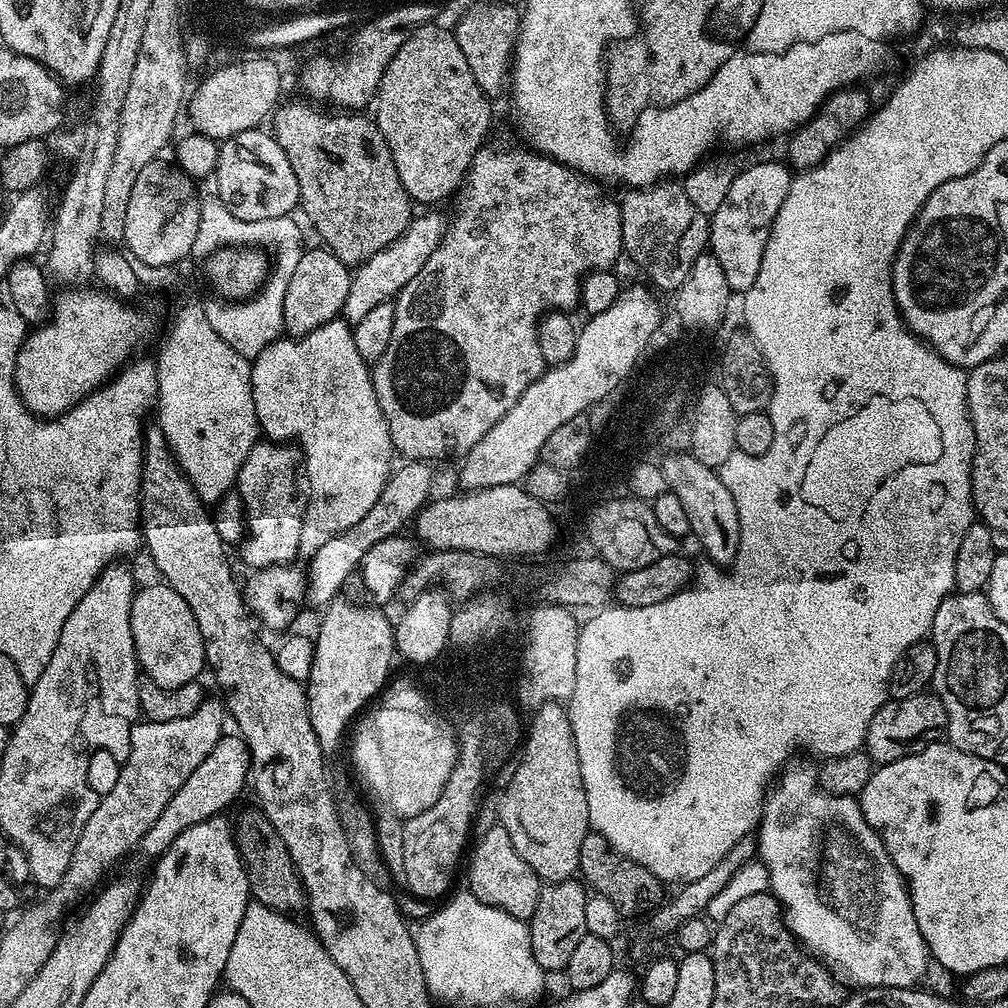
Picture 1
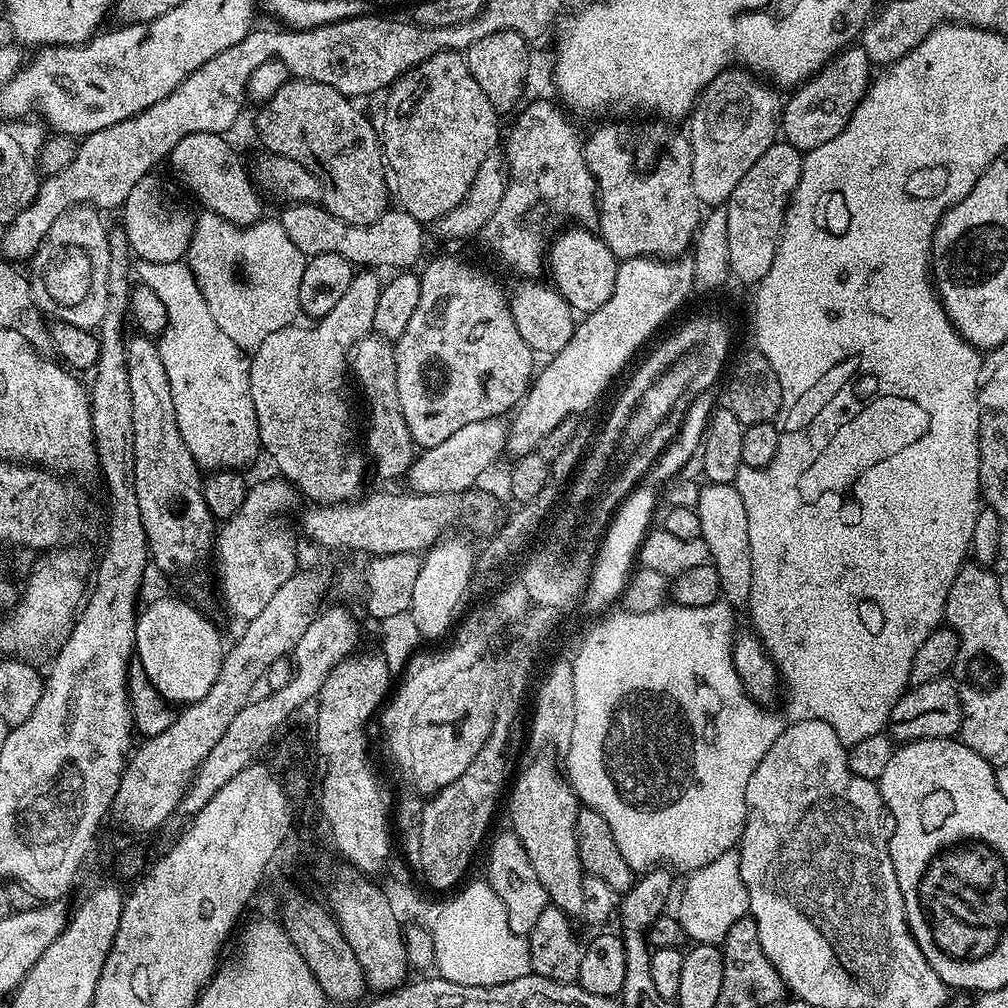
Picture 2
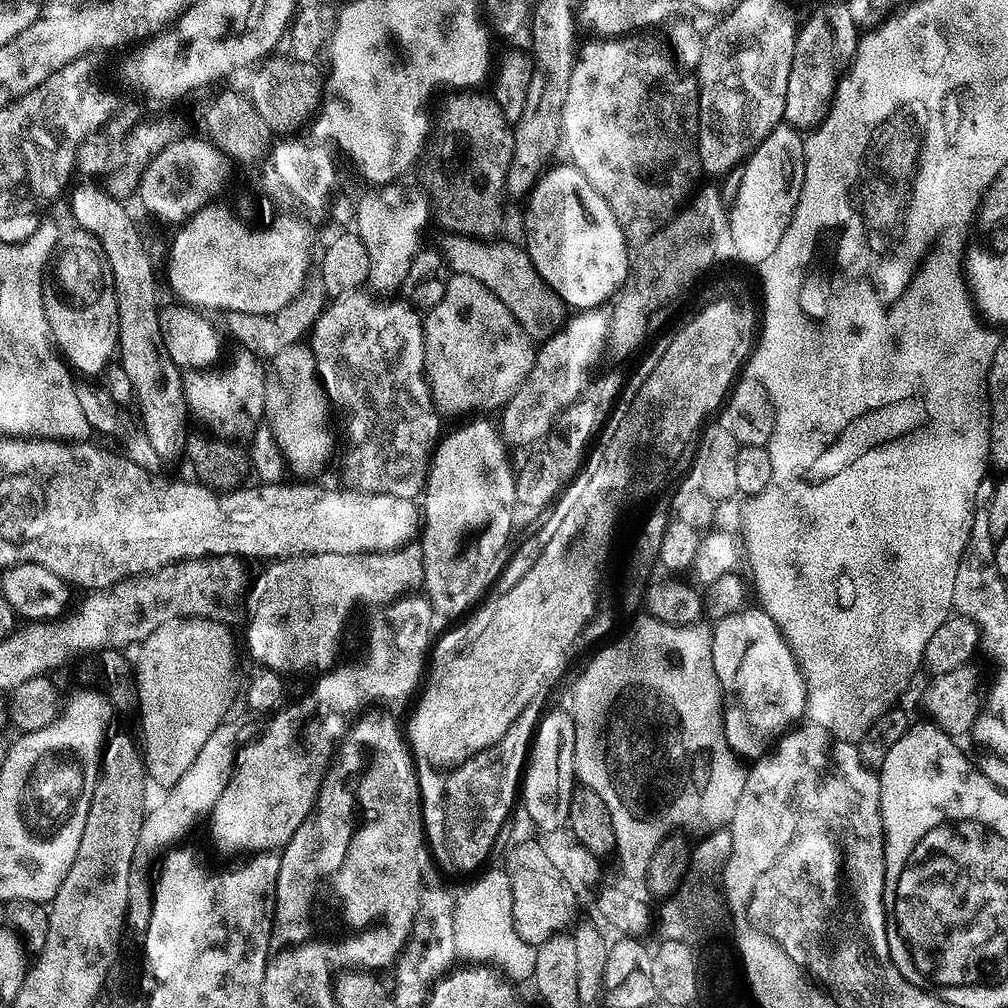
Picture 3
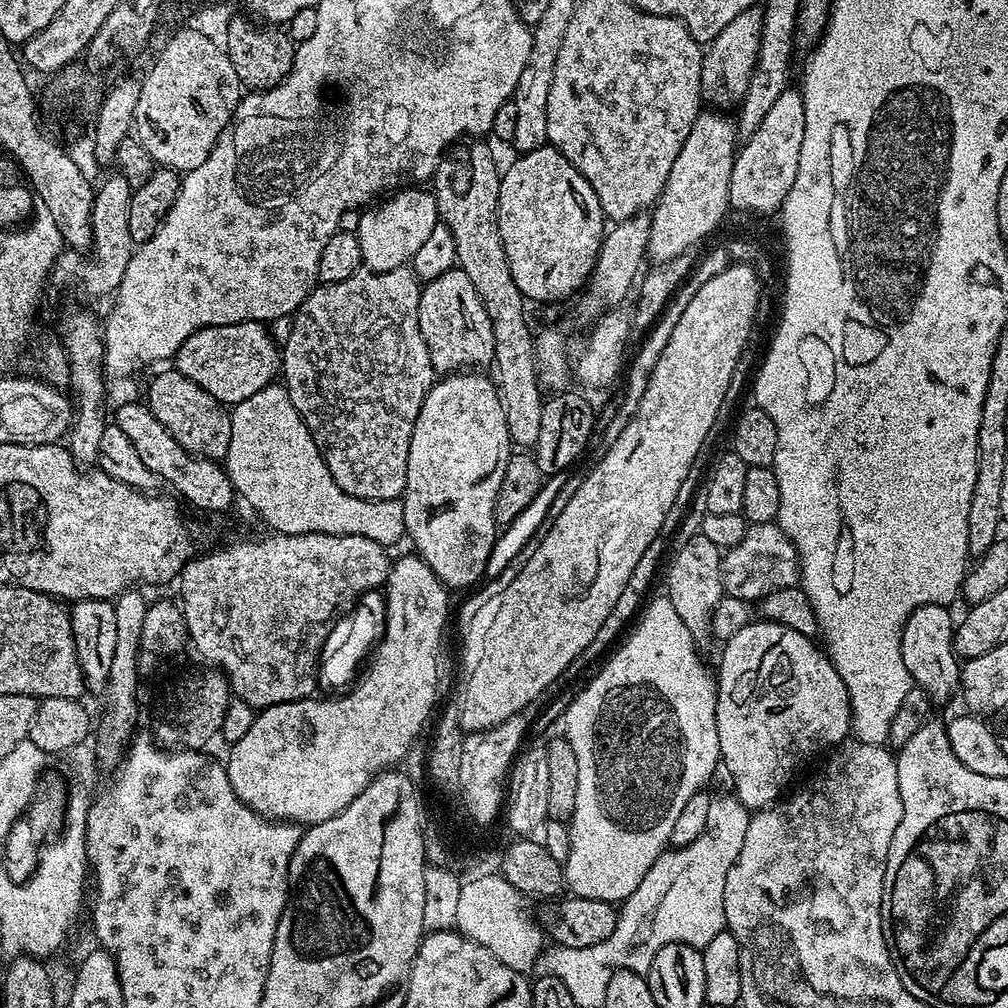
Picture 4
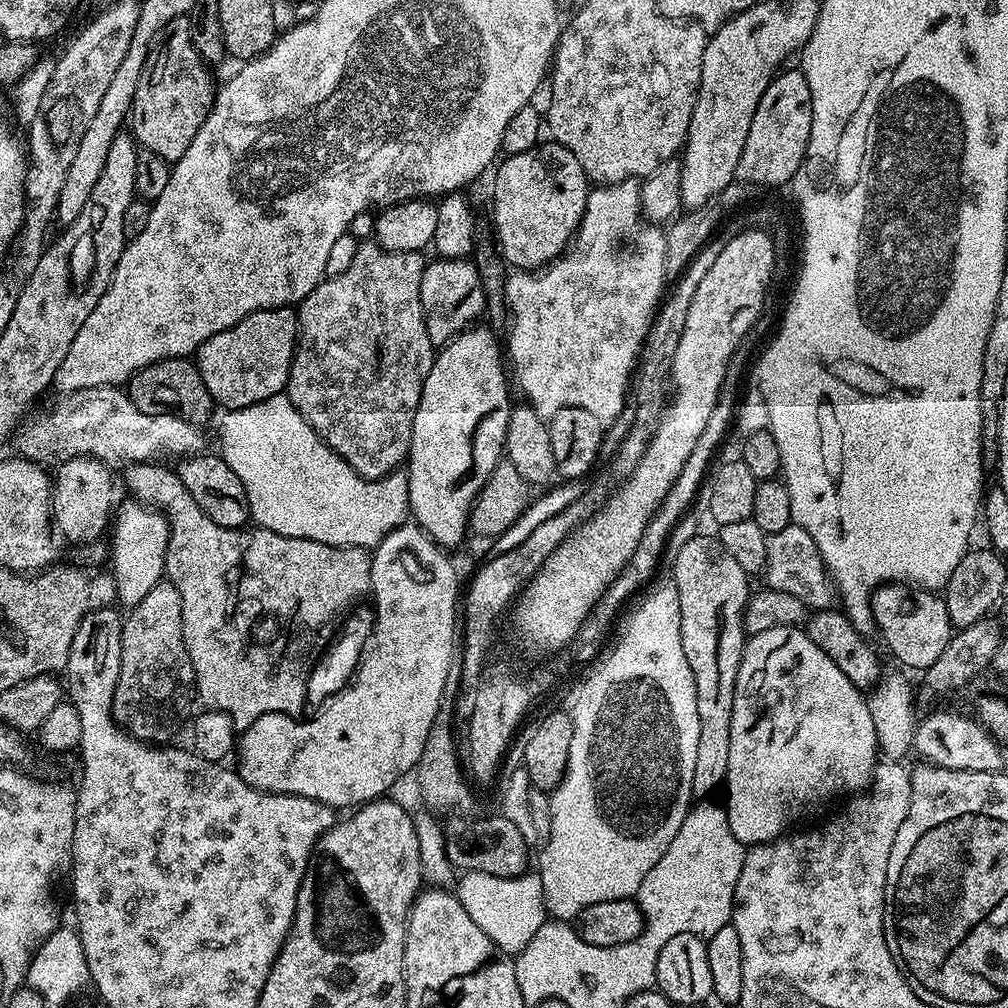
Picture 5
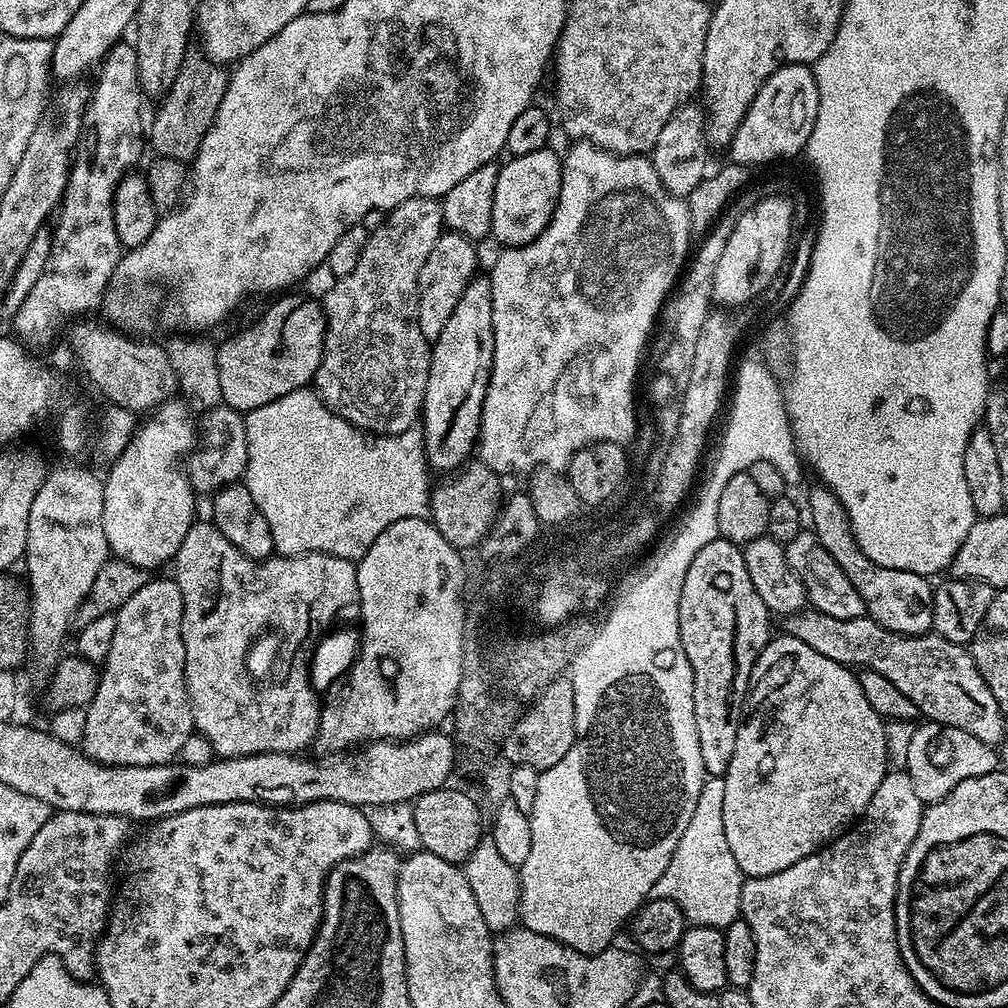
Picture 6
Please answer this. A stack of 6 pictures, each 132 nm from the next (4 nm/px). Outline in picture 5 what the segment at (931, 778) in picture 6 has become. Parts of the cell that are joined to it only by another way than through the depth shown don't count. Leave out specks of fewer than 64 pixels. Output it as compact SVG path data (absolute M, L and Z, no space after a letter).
M936 712L916 725L915 751L921 752L923 759L939 768L949 768L957 772L999 772L1005 767L1001 745L996 743L987 729L977 719L958 716L954 712Z

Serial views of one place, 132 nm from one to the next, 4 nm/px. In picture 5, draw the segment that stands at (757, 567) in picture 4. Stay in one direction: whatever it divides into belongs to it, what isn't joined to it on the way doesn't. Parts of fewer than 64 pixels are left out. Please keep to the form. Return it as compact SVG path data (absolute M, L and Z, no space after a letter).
M791 523L786 530L773 532L768 536L762 579L769 589L809 600L815 609L831 608L835 605L836 594L818 553L818 546L815 545L814 538L797 524Z

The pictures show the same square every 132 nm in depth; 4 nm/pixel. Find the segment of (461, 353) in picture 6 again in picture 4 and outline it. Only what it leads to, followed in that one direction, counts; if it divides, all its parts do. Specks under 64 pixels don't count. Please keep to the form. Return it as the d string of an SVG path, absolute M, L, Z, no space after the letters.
M464 370L459 374L445 375L433 383L432 389L428 391L426 398L422 402L422 410L418 410L418 422L414 422L414 434L410 438L410 454L406 462L406 486L402 497L404 531L409 537L412 535L412 544L417 548L413 549L418 553L420 559L428 563L430 570L434 570L434 574L444 583L444 587L449 590L468 587L468 589L471 589L473 586L479 585L485 575L487 559L490 558L492 552L495 552L495 542L498 537L494 506L498 498L498 490L502 486L502 478L506 474L508 460L514 455L514 443L510 430L507 429L507 415L504 412L504 404L497 385L491 379L488 381L486 377L480 375L484 374L476 370Z

